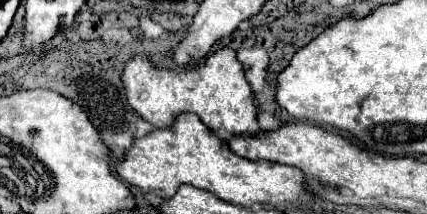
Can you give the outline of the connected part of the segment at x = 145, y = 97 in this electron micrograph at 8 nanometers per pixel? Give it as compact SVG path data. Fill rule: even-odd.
M219 49L207 57L207 63L183 71L159 69L151 65L145 55L137 55L127 61L121 79L129 105L153 127L171 127L177 115L195 113L213 131L225 127L225 131L233 137L261 133L261 127L257 123L255 95L245 79L245 69L237 61L233 49Z

